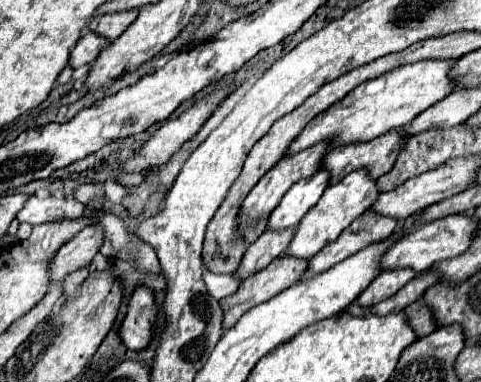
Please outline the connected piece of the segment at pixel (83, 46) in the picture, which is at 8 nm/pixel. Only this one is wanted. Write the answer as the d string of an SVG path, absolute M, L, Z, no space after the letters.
M89 31L89 33L85 33L85 35L79 39L79 43L75 45L75 49L71 51L69 65L71 65L73 69L77 69L77 67L81 67L81 65L89 65L89 63L93 63L93 59L95 59L105 47L109 47L109 45L111 45L111 41L107 41L103 35L93 35L93 33Z

